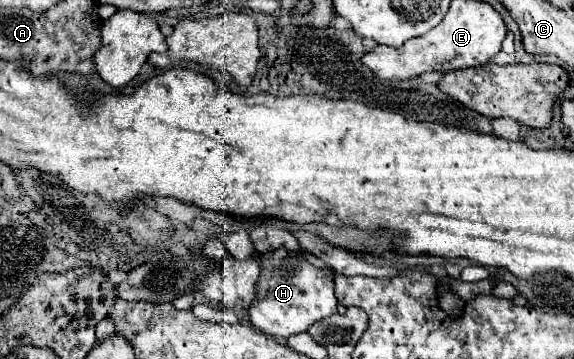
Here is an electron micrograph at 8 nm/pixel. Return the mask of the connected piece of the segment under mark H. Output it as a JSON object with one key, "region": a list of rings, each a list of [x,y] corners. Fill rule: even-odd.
{"region":[[[279,247],[261,253],[261,275],[255,283],[255,301],[249,307],[249,321],[265,335],[287,339],[289,335],[303,333],[307,327],[337,311],[337,297],[333,287],[333,271],[315,267],[303,253]]]}

